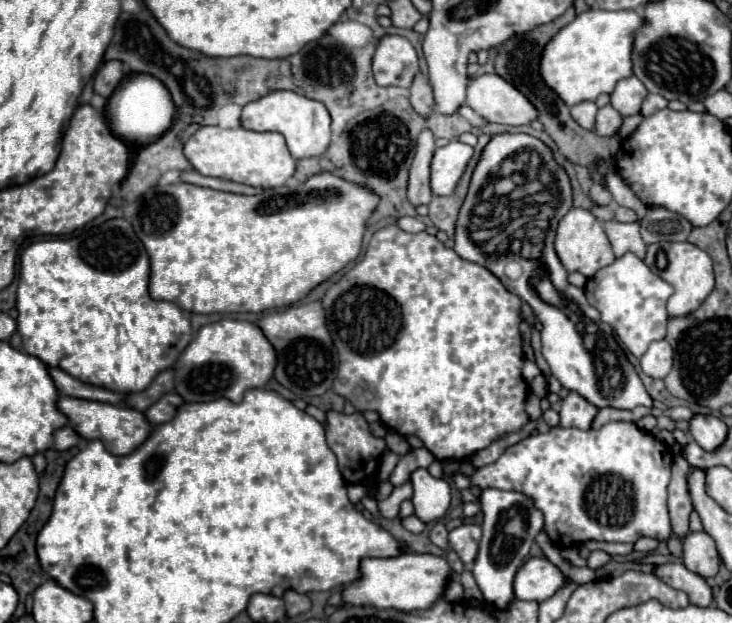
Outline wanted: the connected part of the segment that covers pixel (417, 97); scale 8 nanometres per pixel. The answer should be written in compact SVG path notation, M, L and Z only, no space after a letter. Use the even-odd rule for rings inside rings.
M418 75L410 87L410 105L420 117L430 117L430 113L434 111L432 85L426 81L424 75Z

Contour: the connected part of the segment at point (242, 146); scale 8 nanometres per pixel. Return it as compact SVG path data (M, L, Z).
M202 127L184 145L184 155L192 163L192 167L202 175L228 179L262 189L284 185L296 171L296 161L290 157L286 141L280 133L256 133L244 127L238 129Z

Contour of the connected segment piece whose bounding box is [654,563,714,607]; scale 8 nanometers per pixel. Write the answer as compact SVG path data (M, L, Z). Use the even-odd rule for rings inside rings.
M682 563L678 565L658 565L654 571L664 583L668 583L674 589L680 589L688 595L692 605L698 607L708 607L714 599L712 599L712 589L706 583L704 577L688 571Z

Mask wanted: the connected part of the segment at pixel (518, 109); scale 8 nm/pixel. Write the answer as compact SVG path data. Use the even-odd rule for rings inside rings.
M496 73L480 75L468 83L466 105L490 123L528 125L538 117L534 105Z

